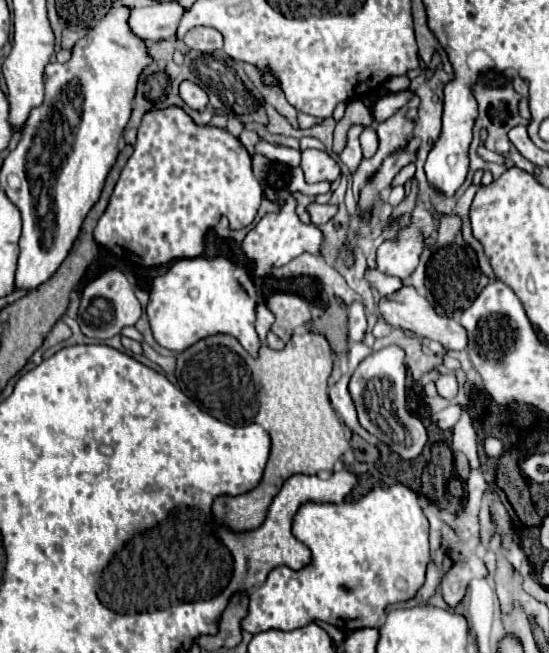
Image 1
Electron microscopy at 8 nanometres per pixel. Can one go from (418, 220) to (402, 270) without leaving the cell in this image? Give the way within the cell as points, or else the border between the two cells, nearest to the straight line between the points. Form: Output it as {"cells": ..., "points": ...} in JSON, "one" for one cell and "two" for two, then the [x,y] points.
{"cells":"one","points":[[408,245]]}

